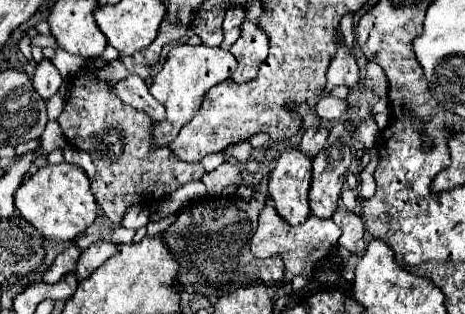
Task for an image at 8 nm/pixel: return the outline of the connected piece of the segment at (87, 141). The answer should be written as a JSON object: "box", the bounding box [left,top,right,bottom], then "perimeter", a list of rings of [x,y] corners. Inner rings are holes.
{"box":[57,18,205,226],"perimeter":[[[167,18],[161,22],[157,38],[133,56],[119,56],[117,60],[109,62],[103,68],[95,70],[81,70],[73,74],[67,84],[71,84],[63,114],[57,118],[61,132],[65,138],[79,150],[85,150],[91,154],[93,164],[97,166],[97,176],[91,180],[91,190],[97,198],[97,204],[107,214],[107,218],[119,226],[125,210],[131,204],[151,204],[157,198],[163,200],[177,188],[201,180],[205,174],[203,166],[183,162],[177,158],[169,148],[159,148],[153,144],[153,120],[141,112],[133,110],[131,106],[123,104],[121,98],[115,94],[115,84],[125,80],[131,74],[137,74],[141,78],[149,78],[161,60],[161,52],[169,42],[175,42],[187,34],[189,26],[179,26],[175,22],[167,22]]]}

